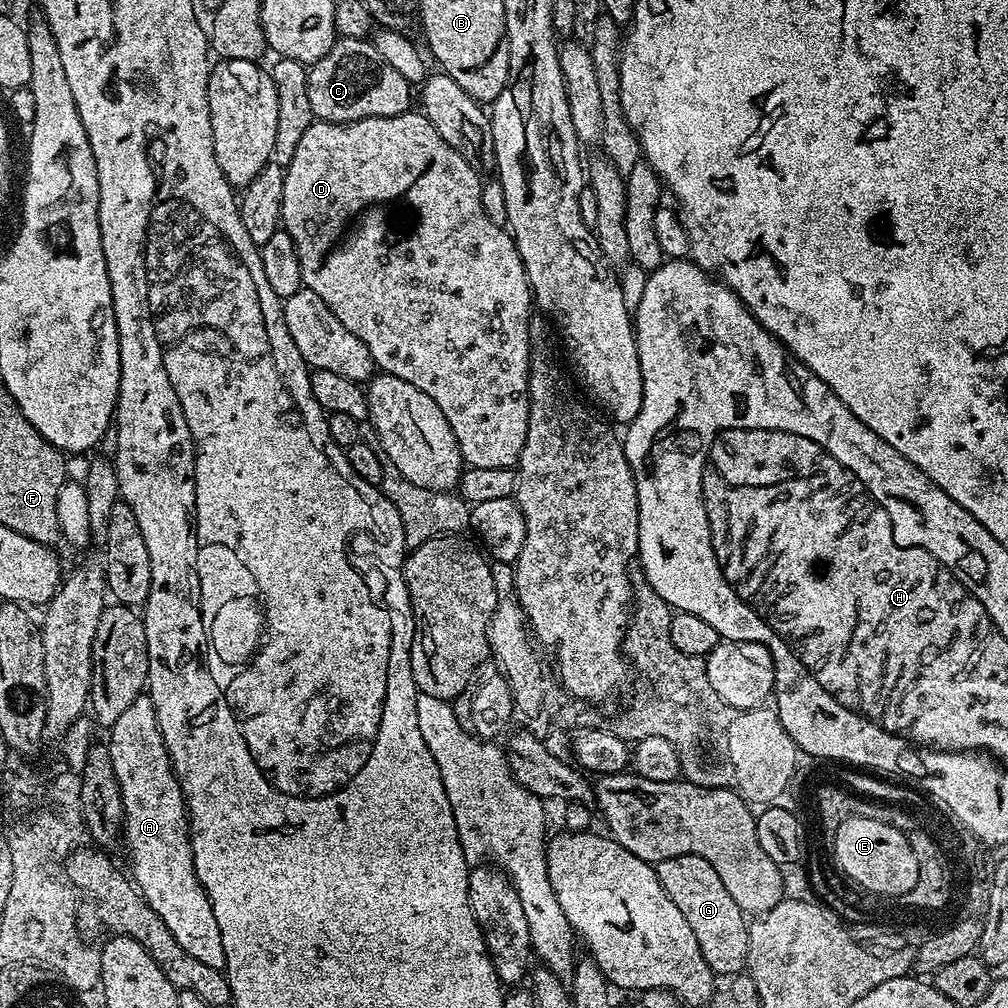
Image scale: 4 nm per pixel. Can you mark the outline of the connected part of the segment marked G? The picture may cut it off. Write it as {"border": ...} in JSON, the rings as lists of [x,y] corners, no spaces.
{"border":[[[679,856],[666,858],[655,865],[658,882],[662,882],[662,890],[678,906],[682,918],[690,930],[694,930],[694,938],[698,938],[698,950],[702,950],[702,958],[706,958],[706,966],[717,977],[739,977],[748,967],[748,930],[749,921],[746,913],[740,909],[738,902],[730,898],[722,878],[718,878],[718,870],[706,862],[706,858],[697,856]]]}

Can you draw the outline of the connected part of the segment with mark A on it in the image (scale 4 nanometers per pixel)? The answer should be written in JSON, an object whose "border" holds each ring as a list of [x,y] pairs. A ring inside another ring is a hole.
{"border":[[[147,694],[134,698],[134,702],[130,702],[130,706],[122,713],[122,718],[114,722],[109,736],[112,737],[107,737],[106,740],[108,753],[110,762],[114,762],[114,774],[118,774],[124,807],[122,840],[125,845],[128,843],[128,864],[132,867],[130,879],[144,901],[152,907],[154,914],[158,914],[158,918],[162,918],[162,922],[170,928],[178,946],[182,946],[186,954],[198,958],[199,962],[204,962],[207,966],[223,969],[222,934],[218,934],[218,921],[214,918],[210,898],[194,870],[192,837],[188,831],[188,805],[176,771],[172,769],[172,759],[168,757],[168,747],[160,733],[151,698]]]}

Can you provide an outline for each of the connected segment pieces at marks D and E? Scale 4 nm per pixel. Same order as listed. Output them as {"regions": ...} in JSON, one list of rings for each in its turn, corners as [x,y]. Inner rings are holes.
{"regions":[[[[409,110],[397,116],[391,116],[390,118],[362,118],[349,124],[331,124],[325,120],[316,120],[306,130],[306,134],[302,134],[302,139],[298,142],[298,150],[294,150],[294,158],[288,164],[288,167],[284,169],[280,222],[283,231],[288,232],[290,238],[294,238],[294,246],[298,250],[298,262],[302,270],[304,287],[314,290],[314,294],[318,294],[318,298],[322,298],[322,302],[326,302],[326,306],[330,306],[334,318],[338,318],[338,322],[342,322],[342,326],[346,326],[346,330],[350,330],[350,334],[354,334],[354,338],[360,339],[362,346],[366,346],[366,350],[370,350],[370,358],[374,358],[376,367],[381,373],[393,376],[394,378],[402,378],[402,382],[410,382],[410,386],[418,386],[418,390],[422,390],[422,394],[427,394],[428,397],[434,398],[434,402],[438,402],[438,410],[442,410],[442,414],[446,414],[446,422],[450,422],[450,430],[454,434],[456,445],[462,454],[465,465],[469,468],[515,469],[516,465],[520,462],[522,446],[526,446],[526,430],[530,422],[528,363],[530,362],[530,354],[532,353],[530,326],[534,319],[534,301],[532,299],[532,287],[528,285],[528,275],[524,269],[524,263],[516,249],[516,241],[512,239],[511,231],[505,230],[501,225],[490,222],[490,218],[486,218],[486,210],[482,210],[481,187],[481,173],[474,171],[466,162],[466,158],[462,158],[462,154],[458,154],[458,150],[454,150],[440,137],[438,130],[434,130],[434,126],[430,126],[428,119],[419,110]]],[[[846,818],[834,834],[836,840],[830,844],[837,868],[851,883],[859,884],[865,892],[875,892],[877,897],[896,896],[903,898],[907,891],[914,889],[918,879],[918,859],[911,849],[905,833],[873,822],[871,818]]]]}

